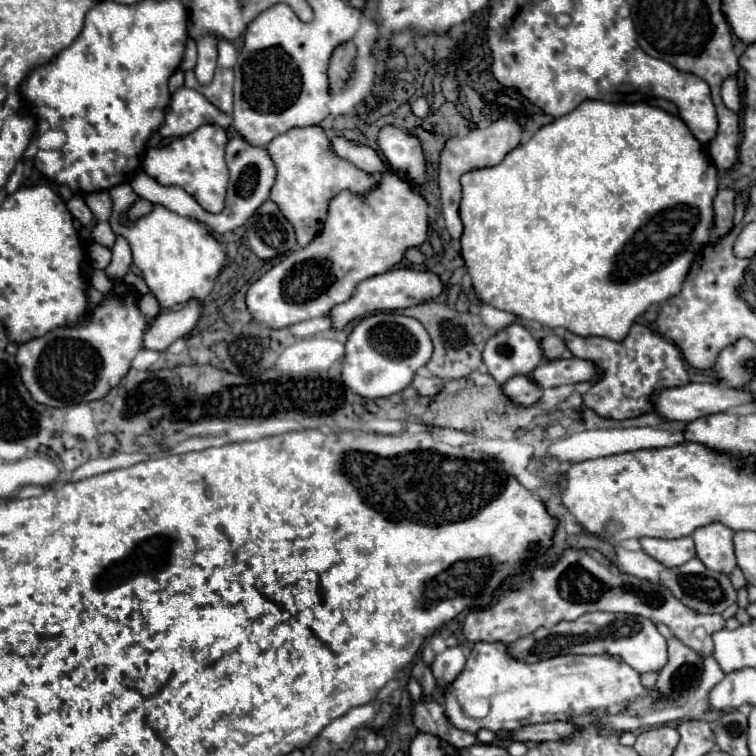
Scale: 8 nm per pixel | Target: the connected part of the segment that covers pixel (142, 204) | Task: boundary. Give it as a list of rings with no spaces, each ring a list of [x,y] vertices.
[[[139,198],[135,204],[133,204],[133,208],[129,210],[129,218],[139,218],[139,216],[143,216],[143,214],[147,214],[149,210],[153,208],[153,204],[151,202],[147,202],[147,200],[143,200],[143,198]]]

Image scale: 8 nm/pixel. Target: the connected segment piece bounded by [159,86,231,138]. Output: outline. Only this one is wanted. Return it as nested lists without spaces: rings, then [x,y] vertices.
[[[177,88],[171,106],[165,114],[165,122],[159,128],[163,138],[179,138],[191,134],[203,124],[217,124],[217,126],[231,126],[231,116],[215,108],[203,94],[191,88]]]

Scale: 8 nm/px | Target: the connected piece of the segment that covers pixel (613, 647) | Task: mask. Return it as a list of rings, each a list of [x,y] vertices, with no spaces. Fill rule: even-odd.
[[[591,612],[571,622],[559,622],[553,628],[539,628],[533,634],[507,644],[507,654],[519,662],[539,662],[559,654],[615,654],[621,656],[639,674],[659,672],[667,664],[667,640],[655,624],[643,616]]]

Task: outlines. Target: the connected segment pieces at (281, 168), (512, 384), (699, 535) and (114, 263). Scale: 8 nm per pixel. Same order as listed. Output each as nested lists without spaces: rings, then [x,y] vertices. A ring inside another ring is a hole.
[[[321,126],[291,128],[289,132],[271,140],[267,152],[271,154],[271,160],[277,168],[277,182],[271,188],[271,202],[275,202],[281,214],[293,224],[299,246],[307,246],[307,242],[311,242],[311,238],[315,238],[315,234],[323,230],[329,200],[335,198],[341,190],[363,196],[377,184],[377,178],[373,174],[359,170],[331,150],[327,132]]]
[[[515,376],[507,384],[503,384],[503,392],[521,406],[533,406],[535,402],[541,400],[543,388],[535,384],[529,376]]]
[[[709,524],[693,532],[697,558],[715,572],[731,574],[737,566],[733,554],[733,530],[725,524]]]
[[[117,236],[117,242],[111,248],[111,252],[113,252],[113,260],[105,268],[105,274],[109,276],[111,282],[121,282],[131,266],[131,250],[129,250],[127,240],[123,236]]]

